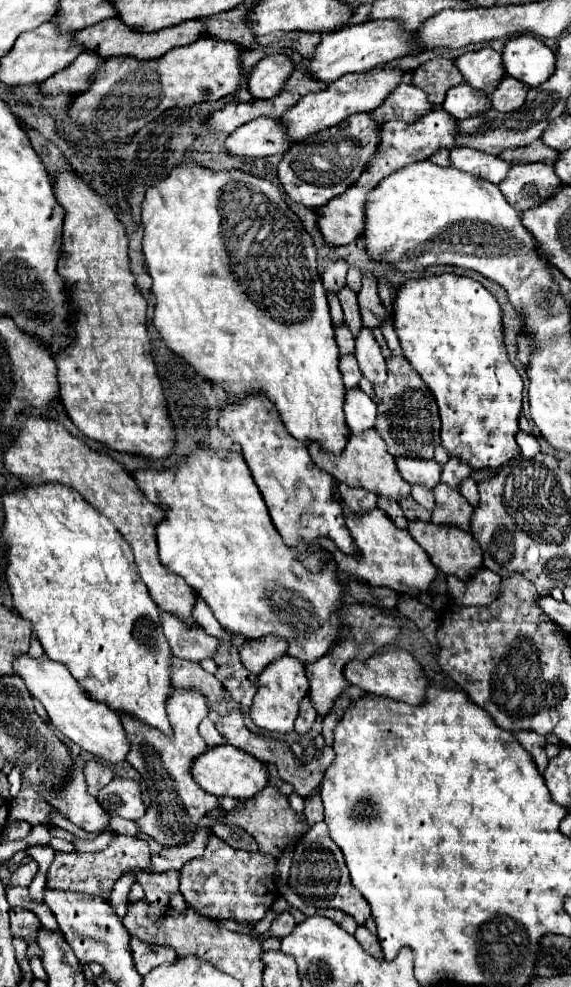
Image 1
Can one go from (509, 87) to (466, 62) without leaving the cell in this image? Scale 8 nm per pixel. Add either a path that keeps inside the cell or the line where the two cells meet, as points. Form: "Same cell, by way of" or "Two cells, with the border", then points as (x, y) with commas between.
Two cells, with the border (488, 95), (490, 95), (494, 90), (496, 90), (496, 88), (500, 85), (500, 82), (502, 82), (502, 80), (505, 78), (505, 75), (507, 75)

